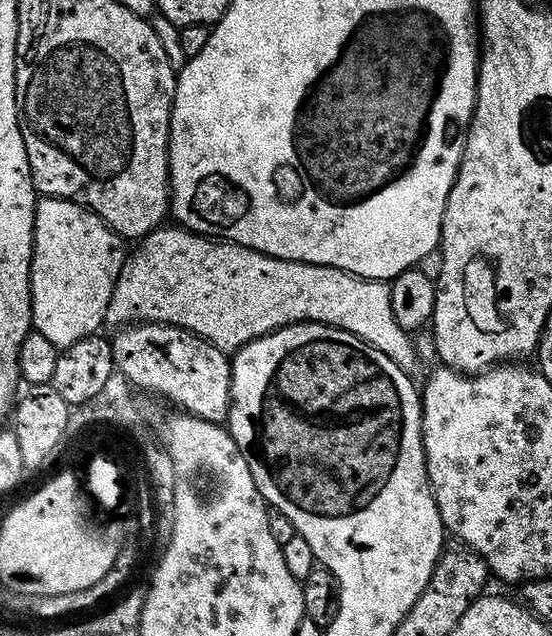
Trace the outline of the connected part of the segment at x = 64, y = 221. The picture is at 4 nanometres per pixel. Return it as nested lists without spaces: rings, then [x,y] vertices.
[[[42,197],[37,204],[37,223],[33,241],[33,271],[31,272],[31,292],[33,293],[32,325],[36,333],[47,336],[51,344],[64,352],[70,350],[79,340],[92,338],[102,325],[106,325],[109,305],[117,287],[119,276],[125,267],[127,257],[126,239],[118,236],[109,225],[90,210],[64,202],[62,198]]]

